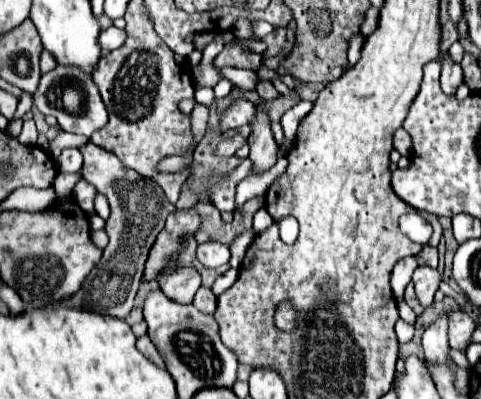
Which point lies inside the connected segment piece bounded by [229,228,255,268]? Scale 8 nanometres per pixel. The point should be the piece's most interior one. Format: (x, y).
(239, 246)

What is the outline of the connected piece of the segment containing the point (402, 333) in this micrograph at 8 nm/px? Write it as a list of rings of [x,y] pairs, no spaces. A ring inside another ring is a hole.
[[[399,318],[399,320],[397,320],[397,324],[395,324],[395,332],[397,332],[399,342],[409,342],[409,340],[413,338],[415,326],[413,326],[413,324],[407,324],[407,322],[403,322],[403,320]]]

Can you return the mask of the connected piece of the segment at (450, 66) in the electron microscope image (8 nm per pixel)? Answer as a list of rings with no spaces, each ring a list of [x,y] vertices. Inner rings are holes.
[[[445,52],[441,58],[441,88],[445,94],[455,94],[459,84],[463,82],[463,70],[457,62],[451,60],[449,52]]]

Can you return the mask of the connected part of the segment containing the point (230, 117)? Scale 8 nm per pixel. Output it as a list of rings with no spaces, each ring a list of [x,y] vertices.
[[[239,100],[235,102],[221,118],[221,128],[229,130],[229,128],[241,128],[245,124],[251,124],[257,116],[257,110],[251,102],[247,100]]]

